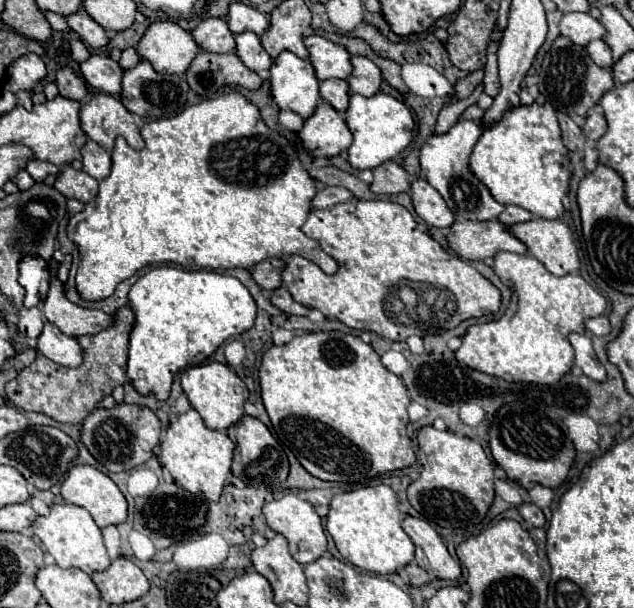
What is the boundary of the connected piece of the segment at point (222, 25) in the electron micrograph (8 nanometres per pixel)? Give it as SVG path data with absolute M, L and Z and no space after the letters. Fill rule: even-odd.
M206 18L202 20L192 36L196 38L198 46L206 52L220 52L220 54L226 54L226 52L234 52L236 50L236 44L234 44L234 34L230 32L226 20L222 18Z

